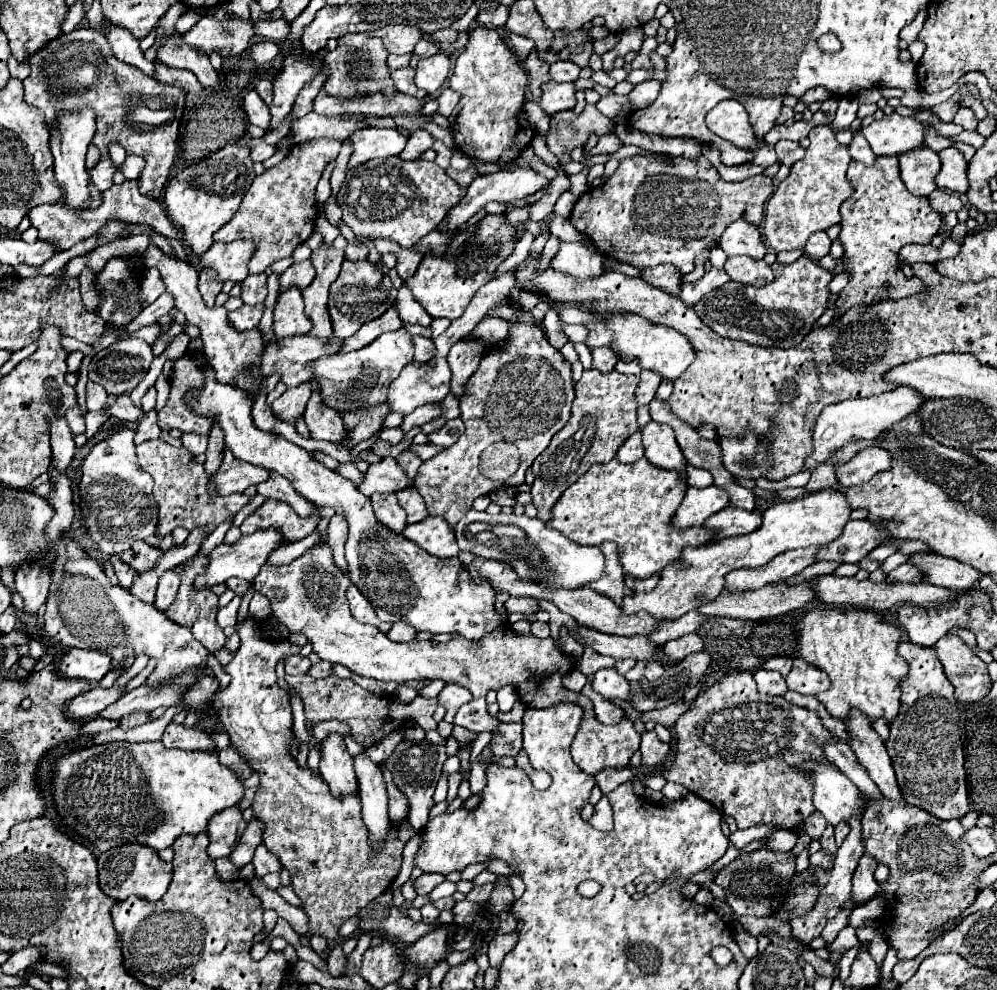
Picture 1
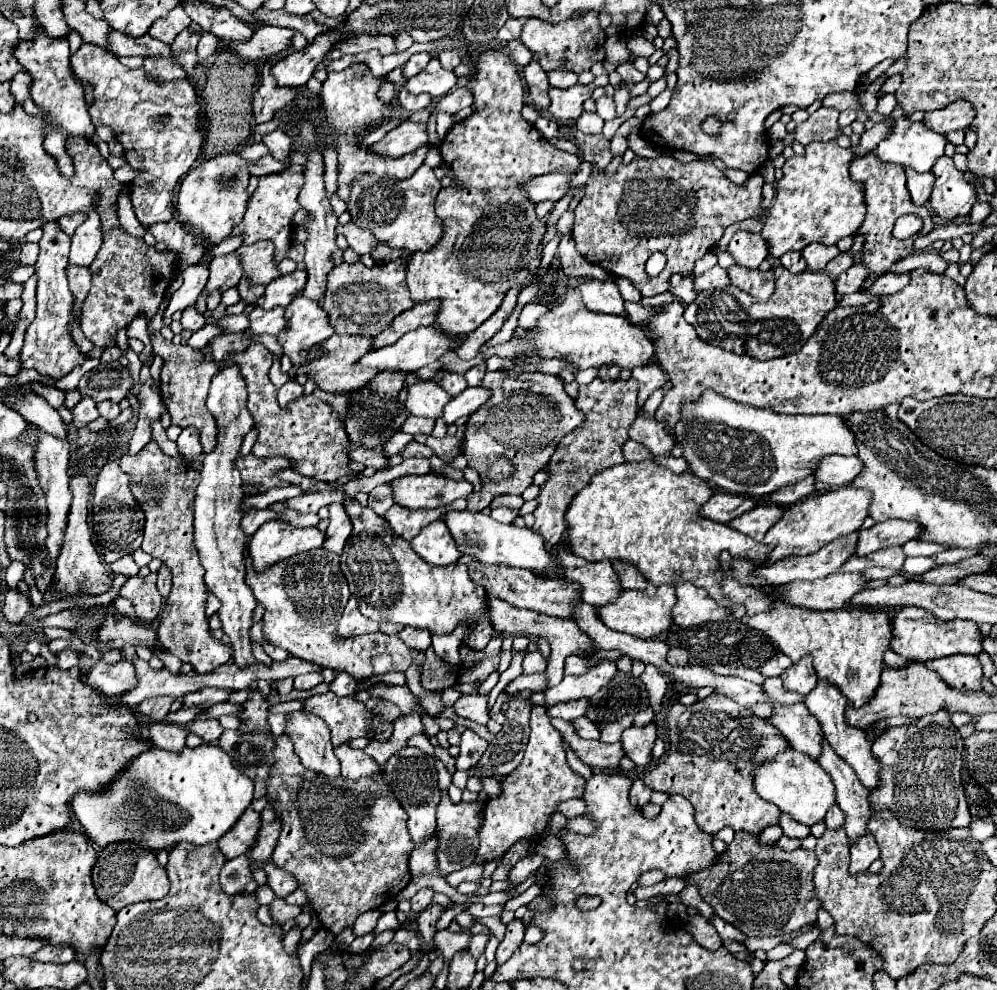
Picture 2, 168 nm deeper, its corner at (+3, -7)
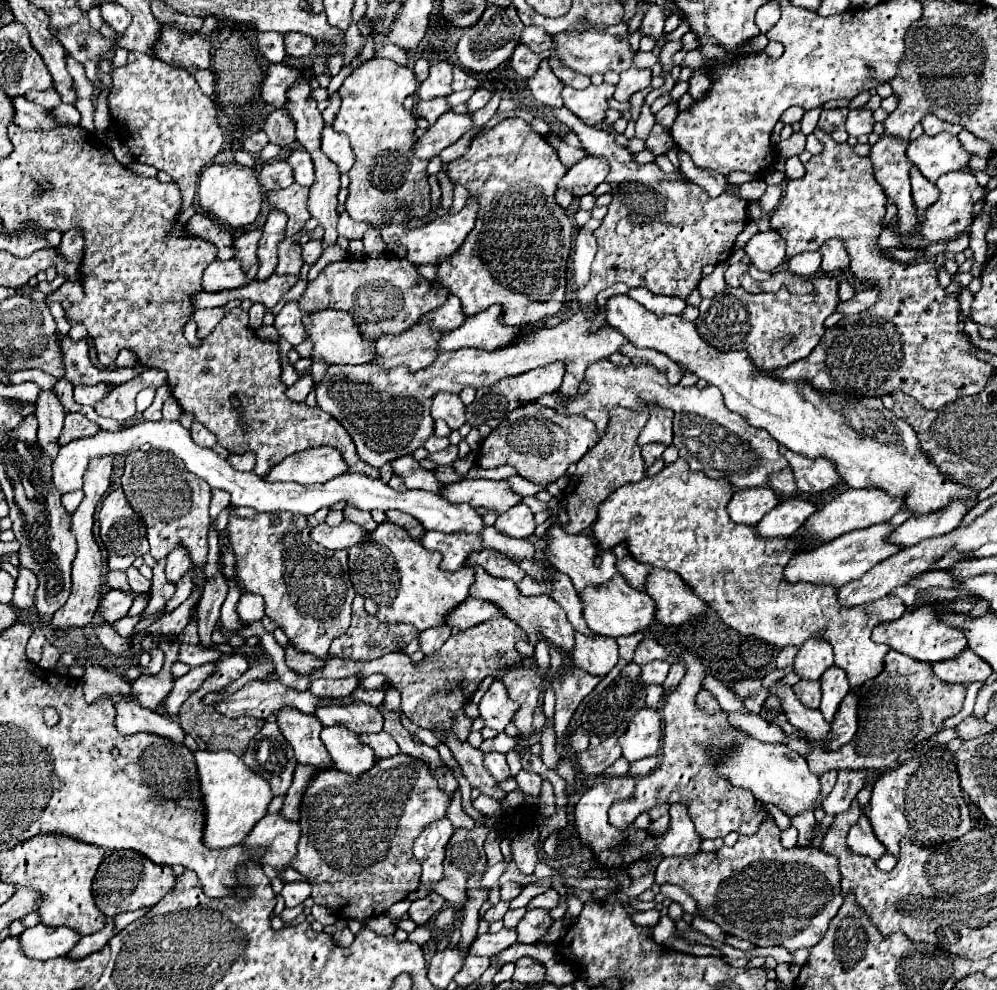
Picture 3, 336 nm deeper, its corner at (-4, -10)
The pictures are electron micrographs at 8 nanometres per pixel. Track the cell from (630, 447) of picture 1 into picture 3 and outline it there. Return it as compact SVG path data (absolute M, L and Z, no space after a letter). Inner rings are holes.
M645 444L641 448L641 456L643 456L643 462L645 462L645 468L649 468L657 458L661 458L665 446L663 444Z

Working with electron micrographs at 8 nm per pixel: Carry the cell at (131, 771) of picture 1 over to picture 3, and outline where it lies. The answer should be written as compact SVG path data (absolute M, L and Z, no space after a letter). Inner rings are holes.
M227 750L219 752L195 752L195 764L199 772L199 790L205 816L203 844L211 850L229 848L241 844L251 832L255 822L267 814L267 806L273 798L267 780L249 770L239 756Z

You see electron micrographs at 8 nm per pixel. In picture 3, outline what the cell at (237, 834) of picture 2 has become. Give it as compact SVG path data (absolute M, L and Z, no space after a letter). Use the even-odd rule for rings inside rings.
M269 814L263 816L259 824L255 824L251 836L247 836L247 840L243 842L243 848L261 848L261 864L269 864L277 870L283 870L289 866L289 860L297 852L299 832L301 830L297 822L289 822L279 814Z

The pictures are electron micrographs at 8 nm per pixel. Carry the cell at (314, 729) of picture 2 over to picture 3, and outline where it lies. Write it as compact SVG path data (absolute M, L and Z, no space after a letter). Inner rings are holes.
M283 708L277 714L277 724L299 764L311 764L321 770L327 768L327 764L335 764L331 756L327 756L327 748L323 748L323 724L315 716L307 716L295 708Z

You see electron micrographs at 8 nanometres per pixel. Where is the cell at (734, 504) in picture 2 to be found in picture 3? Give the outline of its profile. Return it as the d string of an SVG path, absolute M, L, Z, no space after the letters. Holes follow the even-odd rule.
M747 488L747 490L737 490L729 504L727 504L727 514L735 524L757 524L771 508L777 506L777 494L769 488Z

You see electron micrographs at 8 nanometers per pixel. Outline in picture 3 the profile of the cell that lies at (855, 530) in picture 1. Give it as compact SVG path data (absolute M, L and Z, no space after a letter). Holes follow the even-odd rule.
M975 500L953 502L939 512L931 512L925 516L911 516L899 528L887 536L887 542L897 544L899 548L907 548L911 544L919 544L919 540L927 540L931 536L943 536L955 530L961 524L961 518L975 506Z

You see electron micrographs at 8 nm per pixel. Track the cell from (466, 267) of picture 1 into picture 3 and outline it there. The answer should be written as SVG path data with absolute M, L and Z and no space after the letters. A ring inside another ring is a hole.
M503 118L497 126L475 136L467 152L449 162L451 184L461 184L469 192L469 198L475 198L479 204L475 228L469 232L459 252L437 266L437 278L431 286L445 288L449 294L457 296L465 316L483 312L491 304L503 304L503 324L511 326L535 324L557 314L565 302L565 274L573 246L573 224L567 212L553 202L557 182L565 172L567 166L559 160L557 150L545 136L533 132L523 118Z

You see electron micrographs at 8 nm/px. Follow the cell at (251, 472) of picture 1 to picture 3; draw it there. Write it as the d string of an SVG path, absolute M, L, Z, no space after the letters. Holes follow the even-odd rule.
M311 448L297 454L287 456L279 464L275 464L267 476L269 482L297 482L303 486L323 484L339 474L347 472L347 464L335 448Z

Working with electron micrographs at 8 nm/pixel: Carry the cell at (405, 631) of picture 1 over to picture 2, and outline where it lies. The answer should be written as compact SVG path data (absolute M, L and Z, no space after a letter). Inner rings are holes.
M402 629L398 633L398 637L410 647L410 649L416 649L416 651L426 651L432 643L432 633L428 629Z

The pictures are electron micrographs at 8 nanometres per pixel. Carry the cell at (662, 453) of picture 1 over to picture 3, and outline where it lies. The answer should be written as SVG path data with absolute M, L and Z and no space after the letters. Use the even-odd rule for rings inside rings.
M649 408L649 420L643 426L637 442L639 446L649 444L649 442L659 442L669 446L673 440L673 428L671 428L671 420L673 420L673 412L667 408Z

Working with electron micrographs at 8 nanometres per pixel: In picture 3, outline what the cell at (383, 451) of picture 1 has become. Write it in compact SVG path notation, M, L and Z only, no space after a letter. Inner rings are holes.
M447 446L445 450L439 450L435 454L429 454L427 458L431 462L437 462L437 464L451 464L457 458L457 446Z

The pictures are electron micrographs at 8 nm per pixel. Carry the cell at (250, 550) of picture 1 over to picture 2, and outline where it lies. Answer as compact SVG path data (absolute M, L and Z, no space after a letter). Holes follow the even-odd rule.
M266 521L252 537L250 537L250 557L254 569L264 571L266 565L292 557L296 553L304 553L316 547L322 547L326 541L326 533L318 527L294 527L282 521Z

